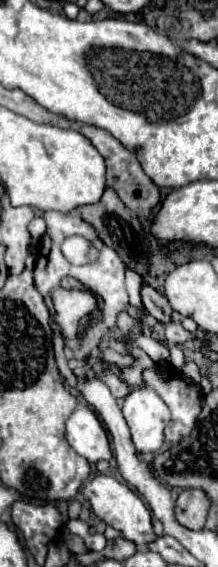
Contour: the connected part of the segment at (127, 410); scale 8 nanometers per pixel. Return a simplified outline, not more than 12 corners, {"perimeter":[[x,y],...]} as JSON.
{"perimeter":[[150,388],[126,396],[122,414],[136,452],[158,452],[170,410]]}

